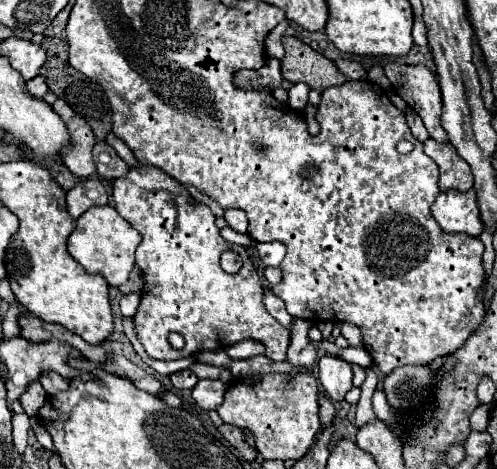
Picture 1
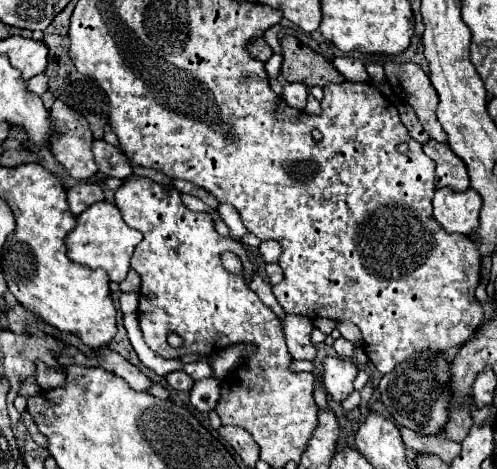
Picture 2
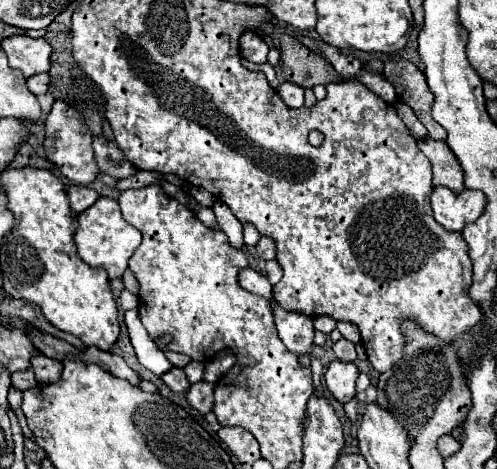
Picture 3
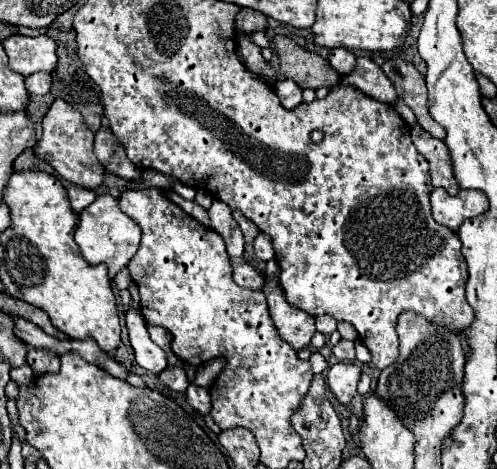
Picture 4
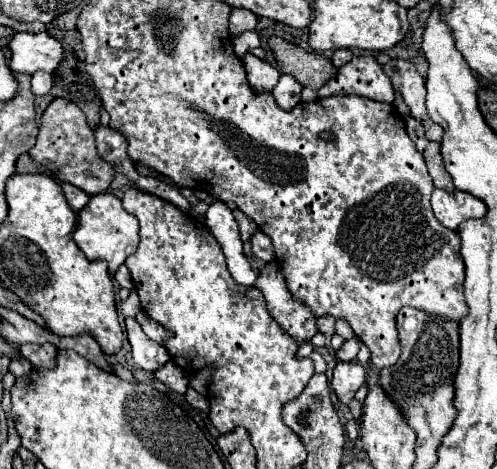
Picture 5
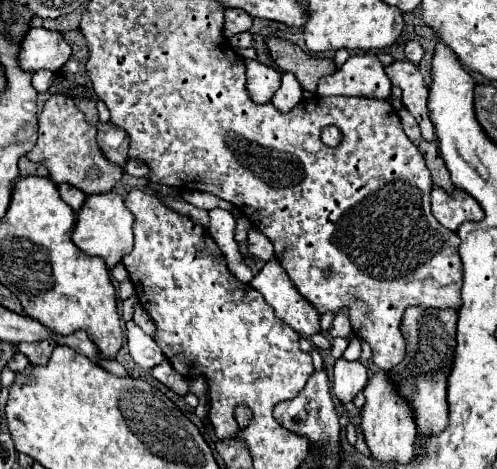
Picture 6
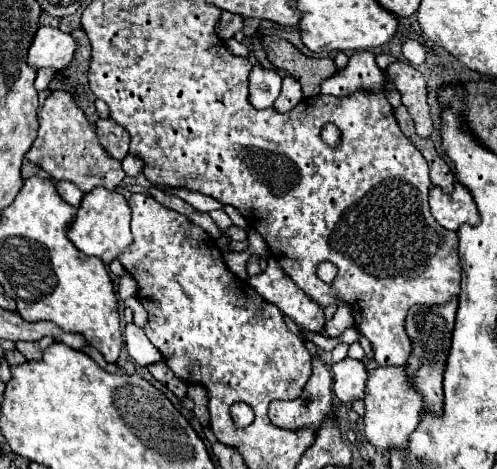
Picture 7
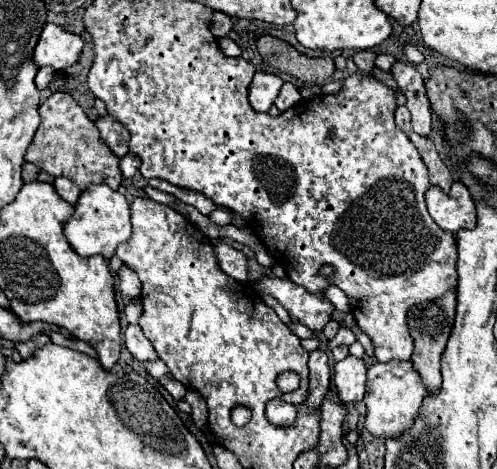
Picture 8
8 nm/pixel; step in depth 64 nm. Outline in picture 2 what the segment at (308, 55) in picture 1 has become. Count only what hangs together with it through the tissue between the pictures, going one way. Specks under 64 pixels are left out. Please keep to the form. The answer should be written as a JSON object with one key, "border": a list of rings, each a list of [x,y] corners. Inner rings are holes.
{"border":[[[284,36],[280,40],[282,46],[282,76],[286,82],[300,82],[308,88],[312,86],[326,86],[330,82],[340,84],[344,76],[328,62],[324,56],[316,54],[312,48],[304,46],[294,36]]]}

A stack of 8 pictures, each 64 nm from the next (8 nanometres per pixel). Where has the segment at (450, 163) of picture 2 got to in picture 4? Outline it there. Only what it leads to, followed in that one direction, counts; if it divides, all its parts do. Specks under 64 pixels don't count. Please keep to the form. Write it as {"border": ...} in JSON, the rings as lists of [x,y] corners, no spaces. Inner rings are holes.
{"border":[[[420,124],[410,126],[410,138],[412,138],[414,146],[418,148],[418,152],[430,164],[432,184],[436,188],[444,188],[446,192],[456,196],[456,192],[460,188],[458,188],[458,182],[456,182],[454,172],[452,172],[452,164],[450,164],[450,156],[448,156],[446,144],[442,140],[436,140],[436,138],[428,136],[428,132],[422,132]]]}

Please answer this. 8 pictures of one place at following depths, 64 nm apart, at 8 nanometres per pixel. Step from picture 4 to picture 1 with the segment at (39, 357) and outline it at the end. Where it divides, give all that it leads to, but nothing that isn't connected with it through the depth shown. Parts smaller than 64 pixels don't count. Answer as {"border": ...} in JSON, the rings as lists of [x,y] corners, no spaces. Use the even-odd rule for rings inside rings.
{"border":[[[44,372],[44,376],[40,378],[40,384],[44,386],[46,394],[54,394],[54,392],[60,392],[60,390],[68,388],[68,380],[62,378],[56,372]]]}

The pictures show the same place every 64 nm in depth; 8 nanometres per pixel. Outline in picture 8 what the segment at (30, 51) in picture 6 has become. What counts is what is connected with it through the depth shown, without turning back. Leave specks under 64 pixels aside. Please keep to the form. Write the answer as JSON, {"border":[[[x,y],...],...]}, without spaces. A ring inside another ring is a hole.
{"border":[[[46,24],[34,50],[34,62],[38,66],[50,64],[56,70],[64,70],[80,58],[82,48],[84,48],[82,36],[66,32],[56,24]]]}

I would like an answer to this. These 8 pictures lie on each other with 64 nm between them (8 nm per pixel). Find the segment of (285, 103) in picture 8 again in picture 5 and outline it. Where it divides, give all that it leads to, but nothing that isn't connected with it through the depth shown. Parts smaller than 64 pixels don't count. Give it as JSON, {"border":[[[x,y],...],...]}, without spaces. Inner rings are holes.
{"border":[[[282,74],[280,82],[272,90],[272,96],[282,110],[292,110],[300,102],[300,92],[302,92],[302,86],[292,76]]]}

